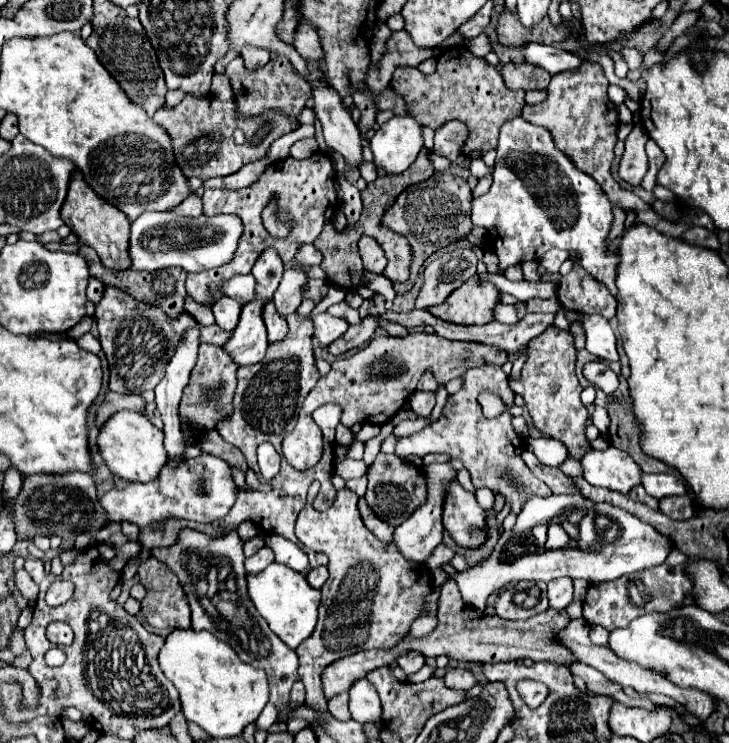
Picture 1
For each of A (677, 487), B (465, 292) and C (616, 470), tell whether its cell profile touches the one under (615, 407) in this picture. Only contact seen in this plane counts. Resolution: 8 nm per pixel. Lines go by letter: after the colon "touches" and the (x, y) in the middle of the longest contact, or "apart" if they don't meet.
A: touches (663, 472)
B: apart
C: touches (628, 455)

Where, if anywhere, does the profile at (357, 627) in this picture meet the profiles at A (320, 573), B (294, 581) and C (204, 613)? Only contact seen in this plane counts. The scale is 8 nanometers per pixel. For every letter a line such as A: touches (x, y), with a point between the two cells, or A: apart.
A: touches (327, 578)
B: touches (316, 620)
C: touches (299, 665)

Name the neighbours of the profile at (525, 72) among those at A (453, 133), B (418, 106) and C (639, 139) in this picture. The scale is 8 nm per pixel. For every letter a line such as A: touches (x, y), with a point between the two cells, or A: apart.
A: apart
B: touches (505, 82)
C: apart

